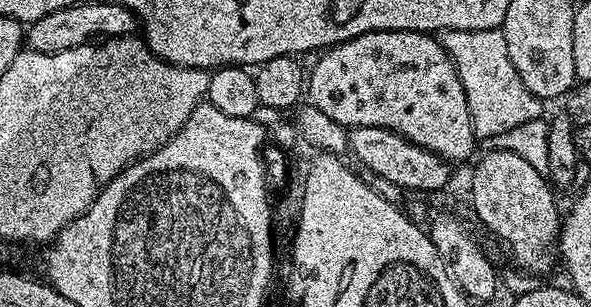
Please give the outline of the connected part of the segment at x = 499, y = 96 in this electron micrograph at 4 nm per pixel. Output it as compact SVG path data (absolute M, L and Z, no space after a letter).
M503 29L495 30L446 30L439 35L439 40L444 45L444 51L452 57L458 76L462 80L462 88L466 92L466 104L470 108L472 127L477 139L497 136L498 133L506 133L512 128L526 124L535 118L540 118L541 99L536 98L522 84L514 64L510 60L510 52L506 52L506 36Z

